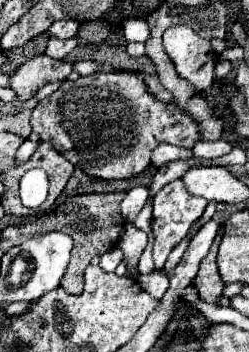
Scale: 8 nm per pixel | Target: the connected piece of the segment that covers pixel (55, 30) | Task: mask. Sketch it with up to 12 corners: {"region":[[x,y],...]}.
{"region":[[54,21],[48,35],[70,39],[76,35],[78,21]]}

